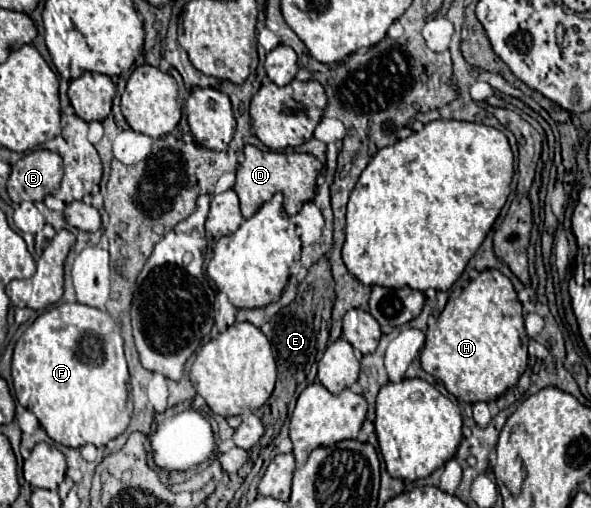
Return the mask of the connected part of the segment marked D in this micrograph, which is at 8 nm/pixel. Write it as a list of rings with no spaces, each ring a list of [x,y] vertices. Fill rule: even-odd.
[[[246,146],[244,148],[244,162],[236,170],[236,184],[234,184],[234,192],[240,198],[242,216],[250,218],[276,192],[282,192],[282,196],[284,196],[286,214],[294,216],[304,202],[314,198],[316,176],[320,174],[320,170],[322,170],[322,164],[312,154],[262,152],[256,146]]]

